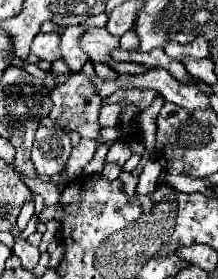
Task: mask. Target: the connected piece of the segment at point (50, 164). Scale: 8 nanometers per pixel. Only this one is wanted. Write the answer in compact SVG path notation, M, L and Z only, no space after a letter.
M38 127L32 147L32 163L40 175L60 175L72 151L70 137L60 127Z

